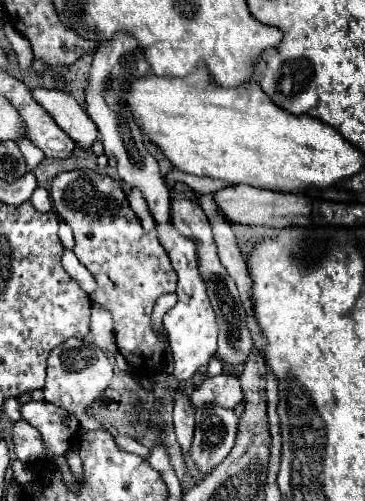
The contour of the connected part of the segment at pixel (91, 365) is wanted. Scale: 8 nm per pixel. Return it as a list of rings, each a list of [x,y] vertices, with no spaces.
[[[71,337],[65,343],[57,345],[47,359],[47,381],[43,387],[45,401],[77,415],[80,426],[86,430],[106,431],[98,420],[86,414],[86,409],[99,399],[99,395],[109,385],[111,377],[113,377],[113,363],[107,359],[107,355],[97,345]]]

